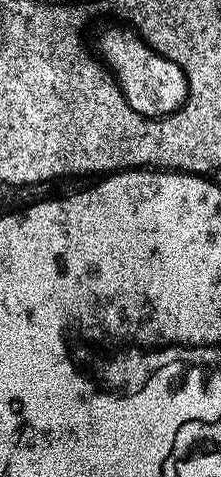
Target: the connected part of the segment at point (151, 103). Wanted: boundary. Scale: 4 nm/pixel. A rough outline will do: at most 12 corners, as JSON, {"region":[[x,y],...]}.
{"region":[[124,22],[94,43],[136,115],[171,116],[188,75]]}

